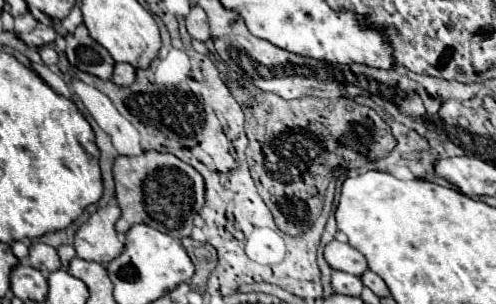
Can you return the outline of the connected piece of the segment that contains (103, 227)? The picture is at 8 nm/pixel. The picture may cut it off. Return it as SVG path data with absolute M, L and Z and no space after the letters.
M110 204L98 208L76 232L74 248L82 260L92 260L100 264L108 264L118 258L124 250L114 224L120 218L120 208Z

